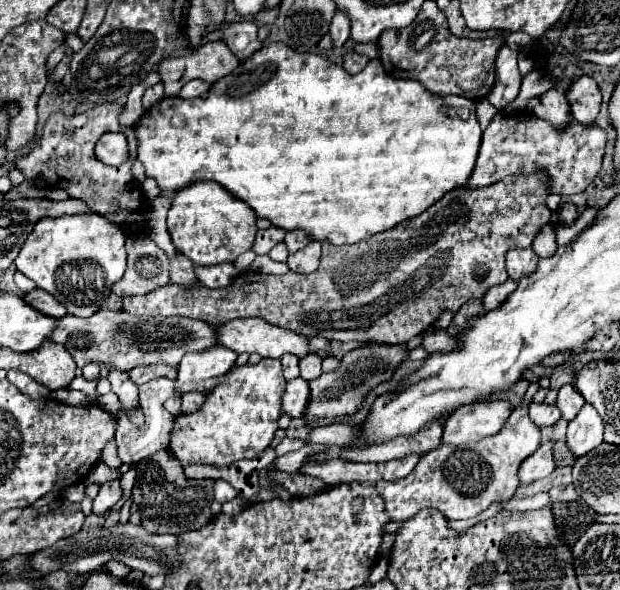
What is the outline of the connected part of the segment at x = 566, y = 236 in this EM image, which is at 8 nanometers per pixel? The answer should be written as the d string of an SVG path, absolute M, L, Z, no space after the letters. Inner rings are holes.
M586 211L574 225L568 225L568 227L560 227L556 229L556 239L558 239L558 245L568 245L588 223L590 223L590 215L592 211Z

